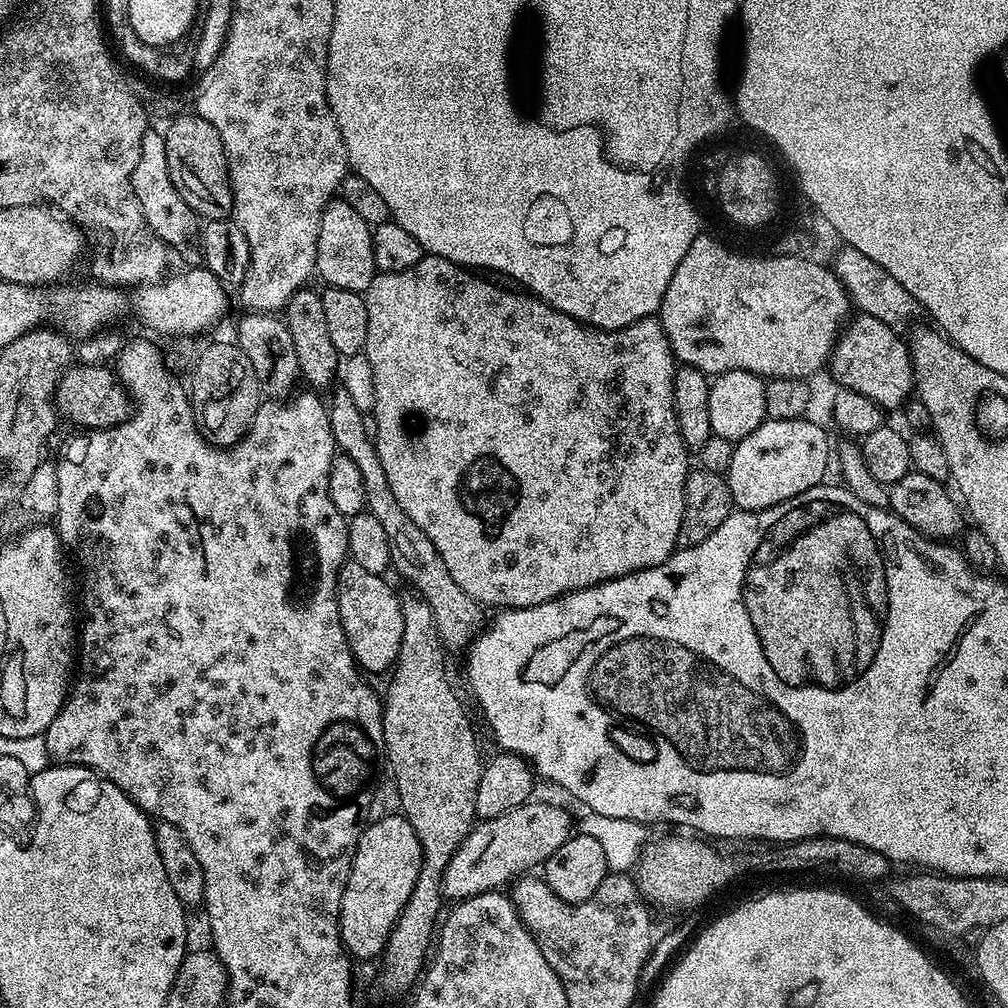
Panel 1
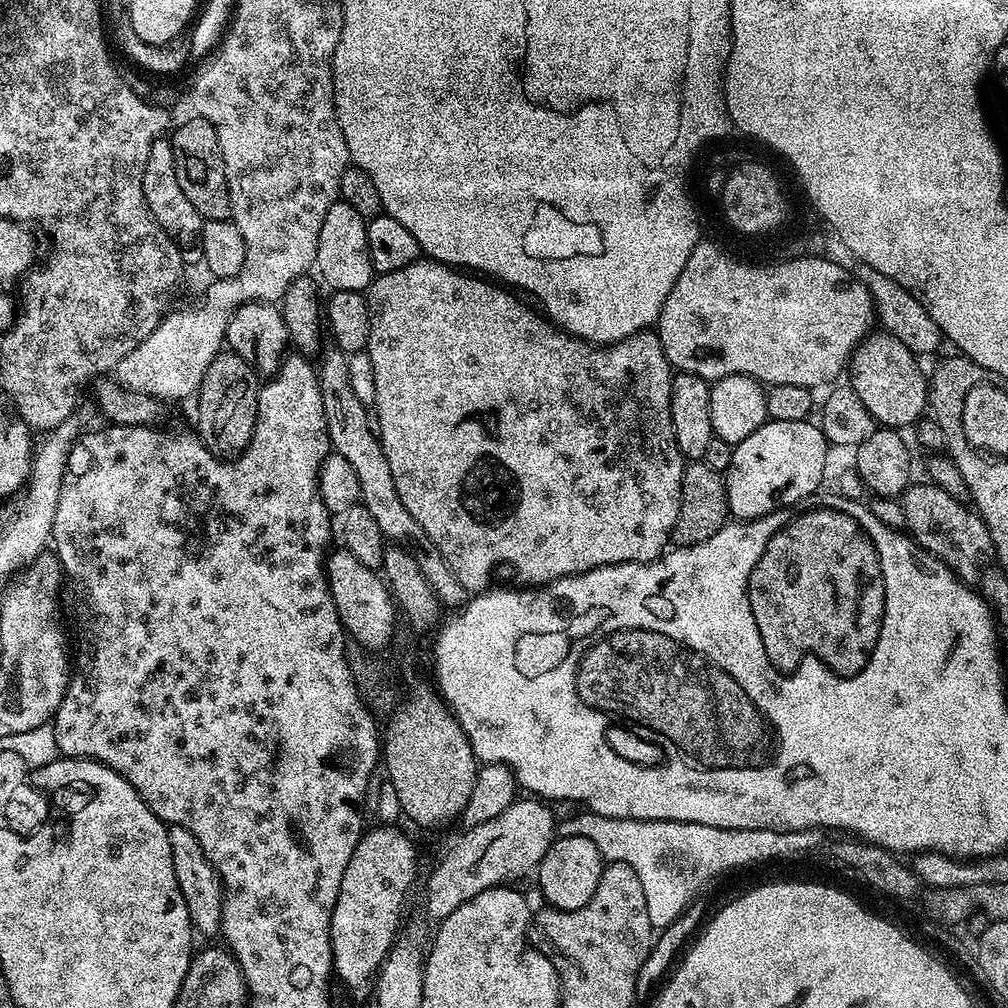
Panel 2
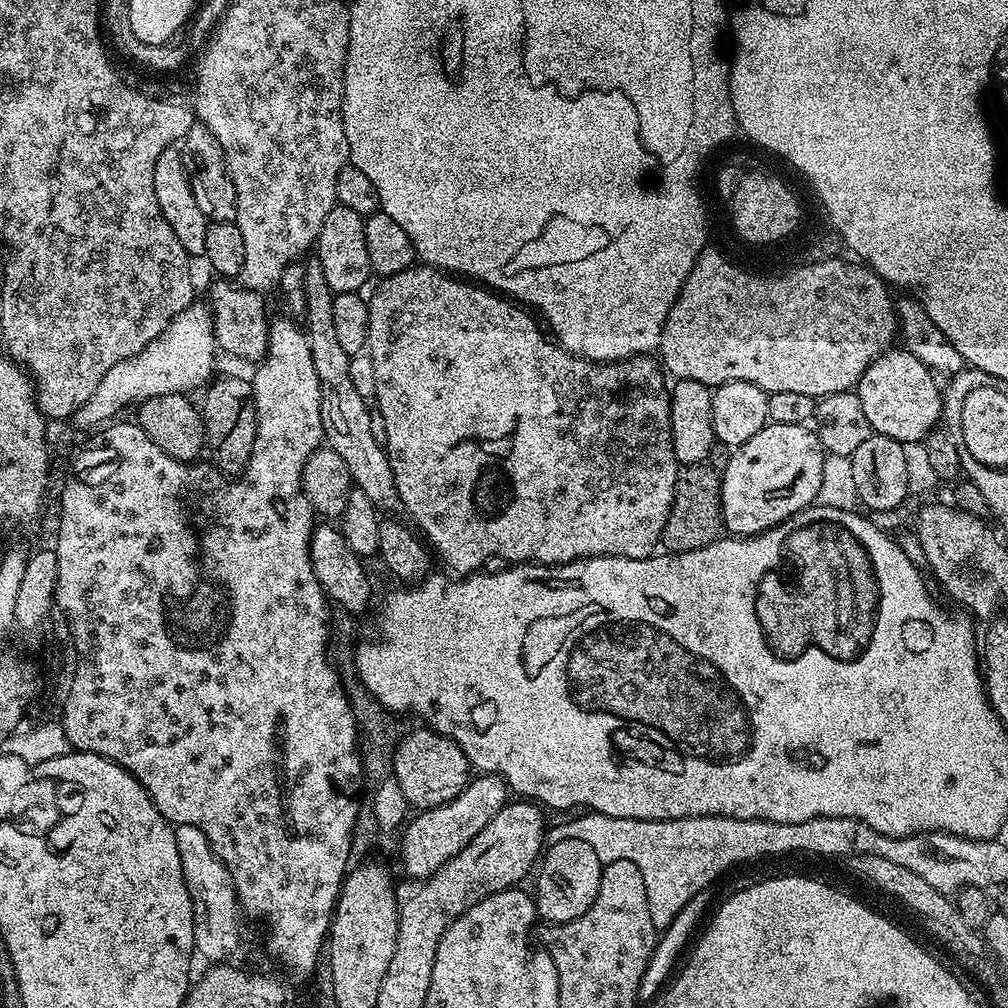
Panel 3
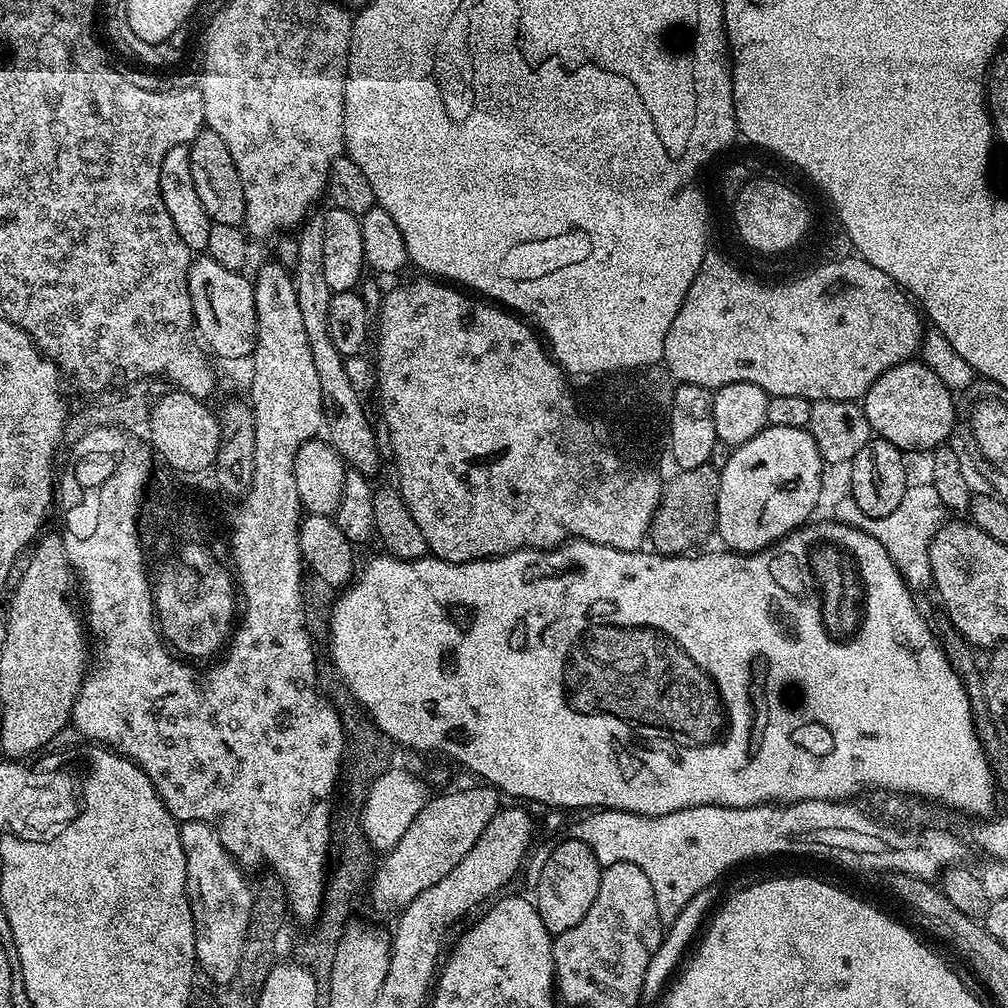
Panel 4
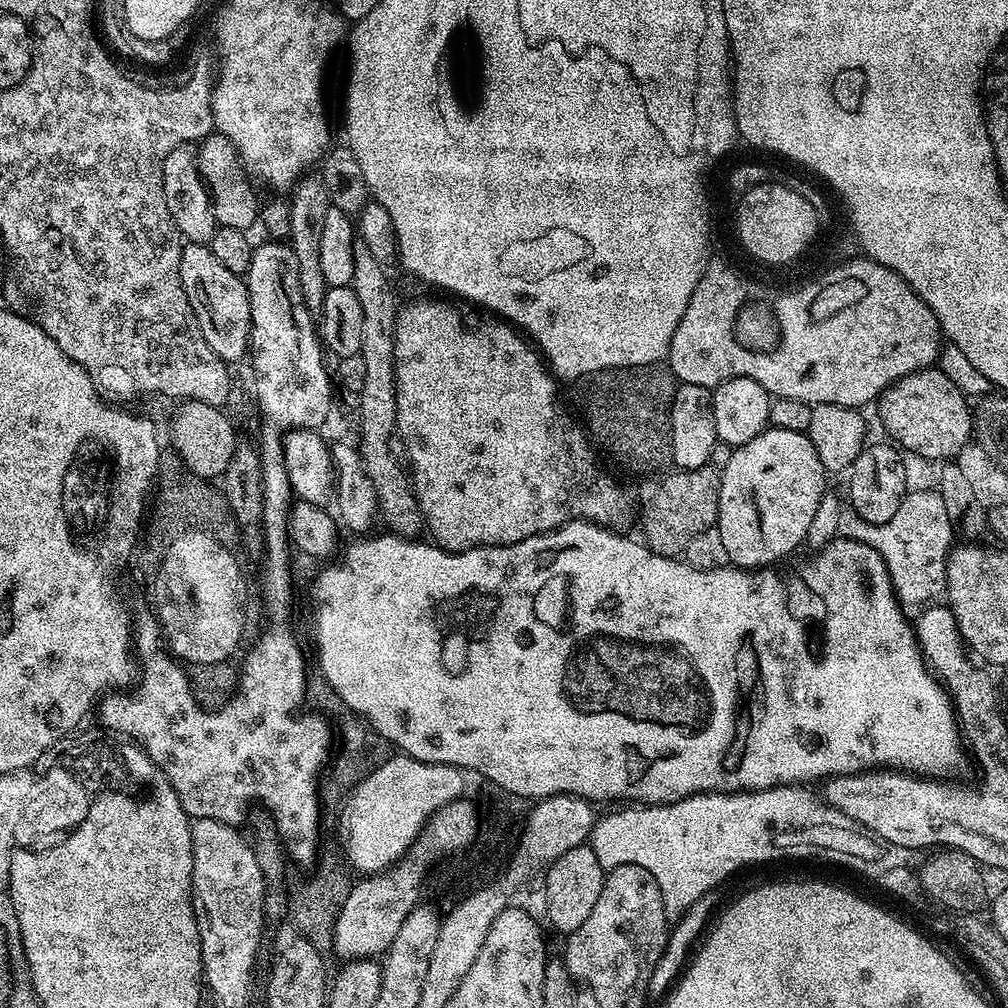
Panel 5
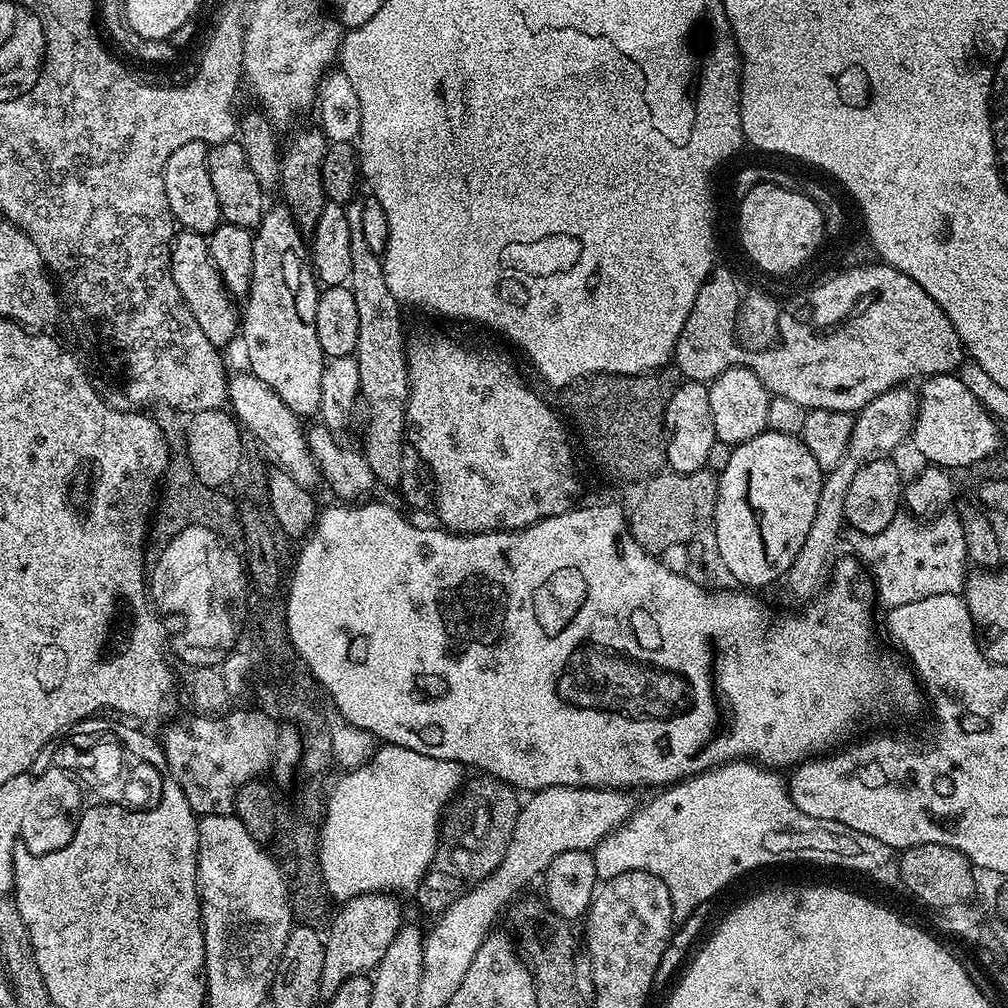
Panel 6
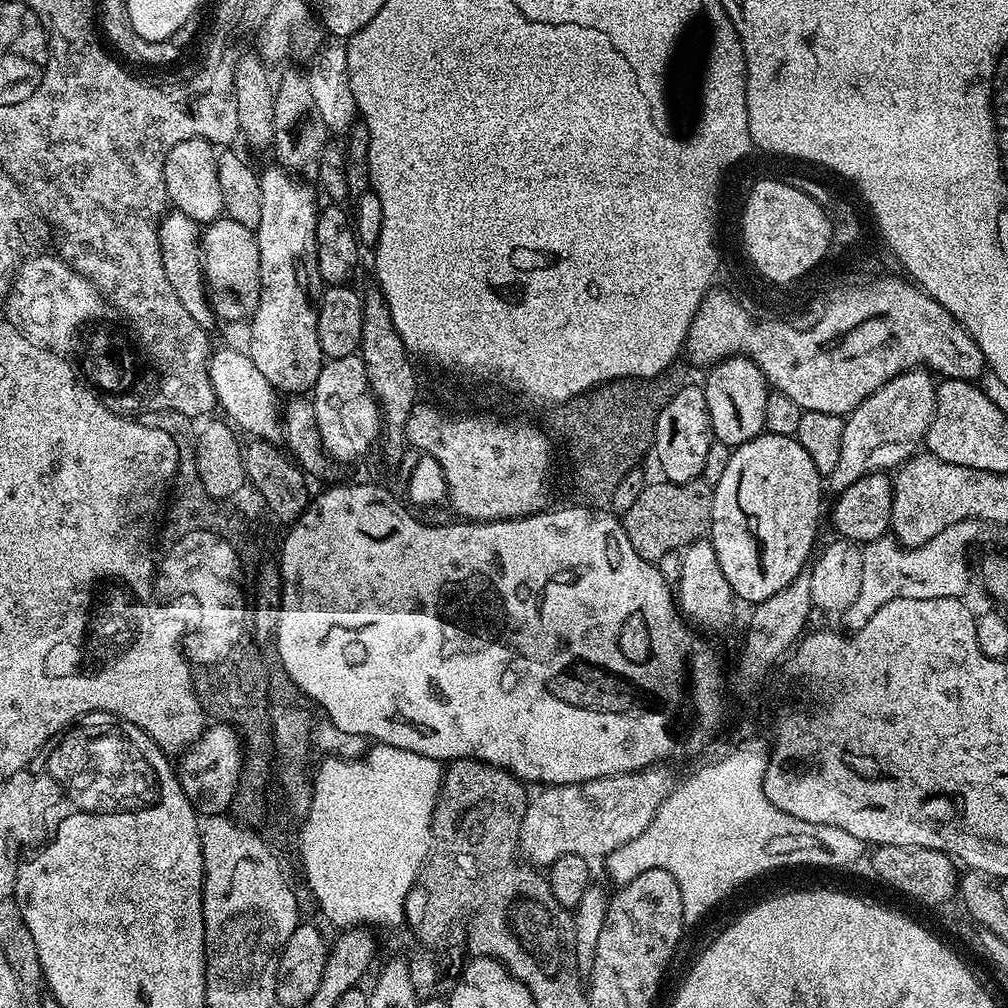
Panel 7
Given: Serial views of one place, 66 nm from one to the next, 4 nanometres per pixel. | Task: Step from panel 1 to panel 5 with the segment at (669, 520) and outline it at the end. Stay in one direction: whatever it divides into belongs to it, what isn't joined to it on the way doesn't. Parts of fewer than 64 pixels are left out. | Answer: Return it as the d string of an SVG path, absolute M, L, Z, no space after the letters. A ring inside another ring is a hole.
M416 300L405 308L403 305L397 311L394 330L395 435L399 443L400 440L404 443L412 491L416 493L416 501L420 513L424 515L427 531L432 531L431 539L447 552L465 552L471 548L522 542L526 538L542 534L542 528L552 527L552 524L560 523L560 520L567 519L568 516L582 514L600 517L600 520L616 517L619 510L618 496L610 486L609 480L597 473L593 459L590 458L588 449L583 449L583 441L578 437L578 433L572 433L572 429L568 428L568 424L564 424L560 416L556 416L555 408L552 408L551 385L532 356L535 347L507 320L501 320L491 314L484 314L480 320L479 311L468 310L472 312L464 313L459 308L461 305L456 304L447 304L444 300Z

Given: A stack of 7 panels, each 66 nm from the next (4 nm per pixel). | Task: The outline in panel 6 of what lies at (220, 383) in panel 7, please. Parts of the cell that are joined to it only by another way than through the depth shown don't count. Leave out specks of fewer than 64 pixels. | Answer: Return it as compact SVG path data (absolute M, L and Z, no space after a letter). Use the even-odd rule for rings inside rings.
M243 370L228 381L228 404L230 411L242 425L243 431L249 437L257 436L261 440L263 451L269 457L282 462L282 470L291 477L295 477L298 486L309 490L315 489L316 483L321 483L322 477L318 466L314 462L314 454L310 454L308 433L301 417L296 416L266 382L252 375L251 371Z

